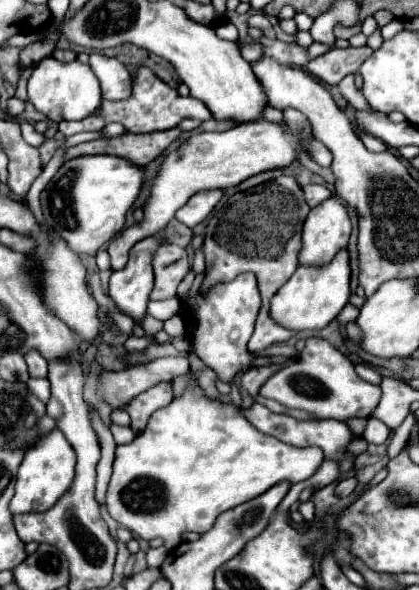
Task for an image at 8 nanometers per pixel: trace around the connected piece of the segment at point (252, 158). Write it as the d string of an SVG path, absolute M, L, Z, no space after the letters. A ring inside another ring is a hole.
M252 121L252 123L238 123L228 131L222 133L198 133L186 139L176 151L168 153L154 177L154 183L150 187L150 195L144 203L144 219L140 223L134 223L132 227L126 227L120 235L116 235L108 243L108 255L112 261L112 269L122 269L128 261L128 251L144 237L150 237L164 229L172 219L174 213L186 205L186 201L206 189L228 189L244 179L262 173L266 169L274 167L288 167L292 161L296 161L296 147L302 147L320 167L330 167L332 153L316 139L310 141L306 147L300 137L288 129L288 125L278 125L270 121Z

